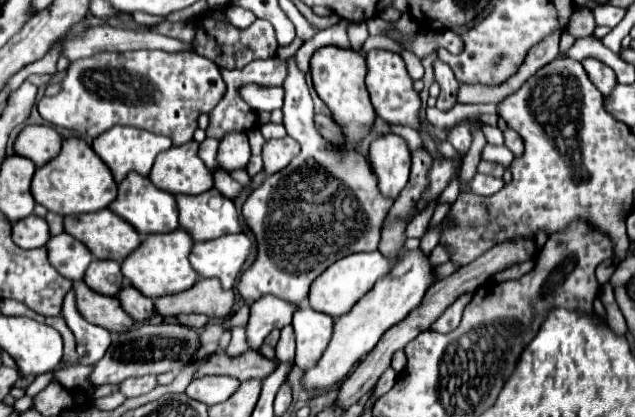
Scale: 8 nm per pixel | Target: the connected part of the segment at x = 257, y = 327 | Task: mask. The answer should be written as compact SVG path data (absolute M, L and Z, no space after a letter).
M264 295L250 307L250 319L248 319L248 345L250 349L260 349L262 341L272 329L282 329L292 323L294 311L298 311L302 305L286 303L284 299L278 299L274 295Z

